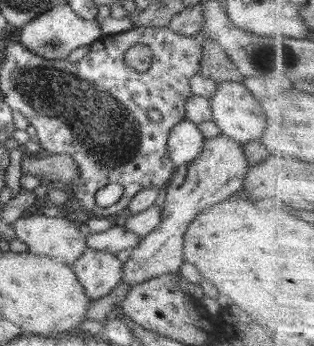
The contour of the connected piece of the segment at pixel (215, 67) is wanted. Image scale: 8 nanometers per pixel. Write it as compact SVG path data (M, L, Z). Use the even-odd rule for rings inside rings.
M206 39L201 45L200 74L217 84L231 80L242 83L243 78L227 52L213 39Z

